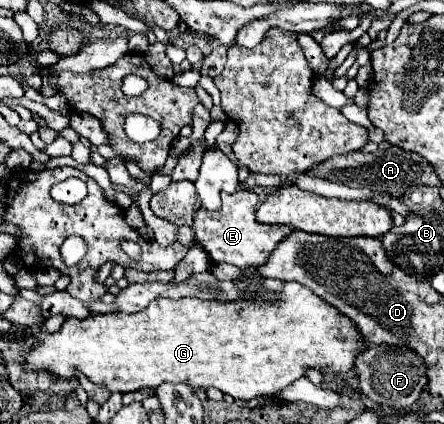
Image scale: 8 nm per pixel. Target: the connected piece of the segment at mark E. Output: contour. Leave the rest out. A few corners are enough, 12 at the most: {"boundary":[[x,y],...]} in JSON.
{"boundary":[[257,194],[223,196],[199,208],[195,240],[213,262],[239,268],[267,262],[291,232],[255,220]]}

